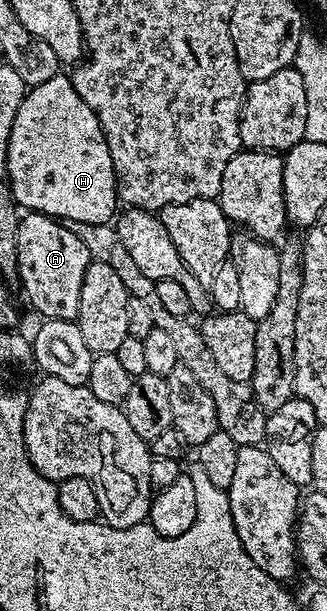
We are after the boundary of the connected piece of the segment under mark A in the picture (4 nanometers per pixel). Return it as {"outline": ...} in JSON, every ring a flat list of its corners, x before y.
{"outline":[[26,212,17,222,17,275,29,301,45,319,76,321,83,275,91,258,83,239,69,229,68,224,45,216]]}

